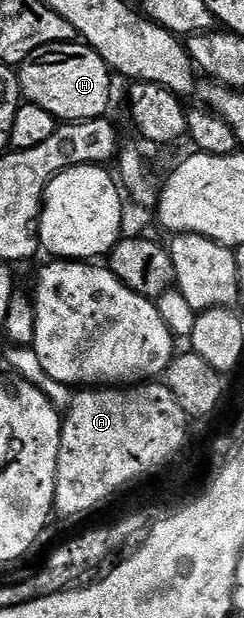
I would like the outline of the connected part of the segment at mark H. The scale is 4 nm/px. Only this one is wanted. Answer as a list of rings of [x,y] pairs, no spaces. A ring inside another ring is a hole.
[[[81,41],[49,43],[37,47],[17,68],[20,95],[27,103],[48,109],[52,117],[68,123],[100,119],[110,107],[111,67],[92,48]]]

